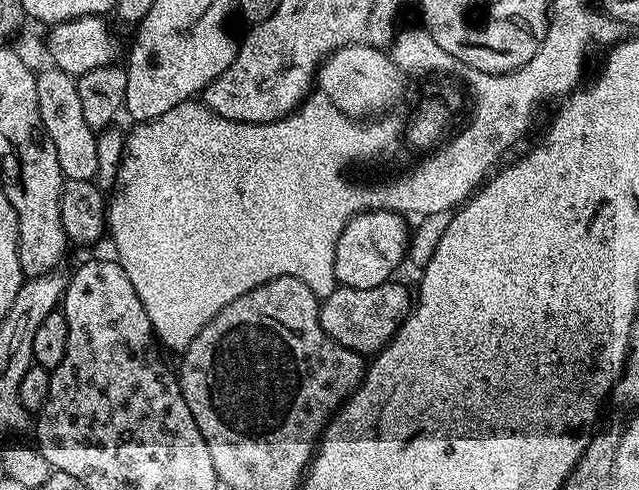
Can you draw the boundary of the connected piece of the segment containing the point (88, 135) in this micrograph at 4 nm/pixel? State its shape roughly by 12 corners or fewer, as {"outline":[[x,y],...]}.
{"outline":[[37,72],[39,114],[65,180],[93,180],[98,133],[76,79]]}

